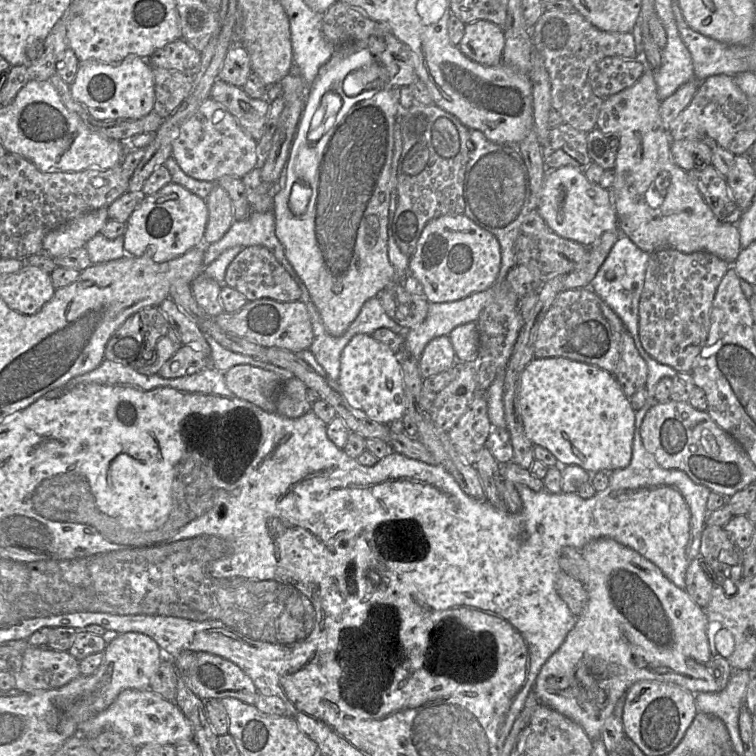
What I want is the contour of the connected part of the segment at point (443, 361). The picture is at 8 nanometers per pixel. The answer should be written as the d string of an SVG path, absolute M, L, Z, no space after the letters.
M448 336L432 339L419 358L419 368L423 379L450 369L458 363Z

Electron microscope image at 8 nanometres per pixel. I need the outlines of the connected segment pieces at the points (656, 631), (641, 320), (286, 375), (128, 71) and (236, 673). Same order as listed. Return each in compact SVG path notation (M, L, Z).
M613 539L593 540L580 552L587 565L586 579L581 582L588 595L587 604L566 639L545 662L536 678L534 690L541 703L578 723L595 741L601 739L604 723L614 713L618 700L637 681L667 682L693 694L719 692L726 687L734 670L725 658L712 655L707 614L685 589L677 587L638 552Z
M662 248L649 255L638 314L639 338L649 356L678 372L691 372L708 338L716 290L730 267L703 251L683 253Z
M205 334L205 339L211 347L211 366L220 372L225 373L233 366L239 364L248 364L254 367L259 367L265 370L275 372L280 375L283 379L289 379L293 377L293 375L284 368L280 368L269 362L256 360L250 356L235 353L224 348L209 334Z
M130 57L118 63L85 61L79 63L70 91L75 100L82 103L96 120L134 120L154 109L154 74L148 59Z
M207 652L196 653L197 658L195 659L195 661L191 664L186 672L181 673L186 673L192 691L200 699L202 699L203 701L207 701L211 699L220 700L222 698L236 698L246 704L256 705L260 693L258 692L251 678L246 675L236 664L225 658Z

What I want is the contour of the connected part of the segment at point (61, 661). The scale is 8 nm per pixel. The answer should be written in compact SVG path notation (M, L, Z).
M29 646L21 656L21 670L13 677L14 688L22 692L58 689L81 675L79 661L67 651Z

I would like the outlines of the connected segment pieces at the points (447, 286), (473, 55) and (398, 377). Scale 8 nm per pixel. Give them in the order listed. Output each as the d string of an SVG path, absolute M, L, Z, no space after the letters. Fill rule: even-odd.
M465 214L443 215L424 227L409 259L409 274L421 282L429 302L444 303L490 288L497 279L500 265L500 244L492 233L476 225Z
M477 20L465 24L459 50L469 59L485 66L502 63L504 33L501 27L488 21Z
M357 334L352 337L345 346L340 359L340 375L338 384L349 404L363 411L369 418L383 424L390 424L394 420L400 420L407 412L406 396L404 392L404 380L399 356L386 345L375 340L372 335ZM387 381L393 381L393 387L387 387Z

